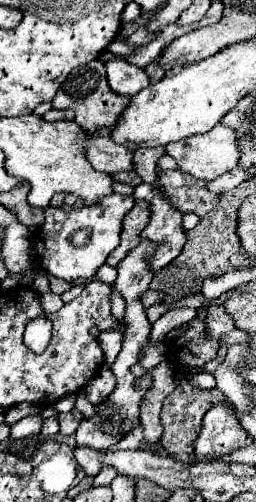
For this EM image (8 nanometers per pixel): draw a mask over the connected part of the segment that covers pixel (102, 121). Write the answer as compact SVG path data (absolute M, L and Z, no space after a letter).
M92 60L92 62L86 62L84 66L76 68L60 86L58 94L54 96L52 100L52 106L54 108L70 108L74 110L74 120L76 124L86 130L88 134L94 134L98 128L112 128L116 126L116 122L120 120L120 114L128 108L130 104L130 98L128 96L120 96L120 94L114 94L106 82L106 68L104 68L104 62L100 60Z

